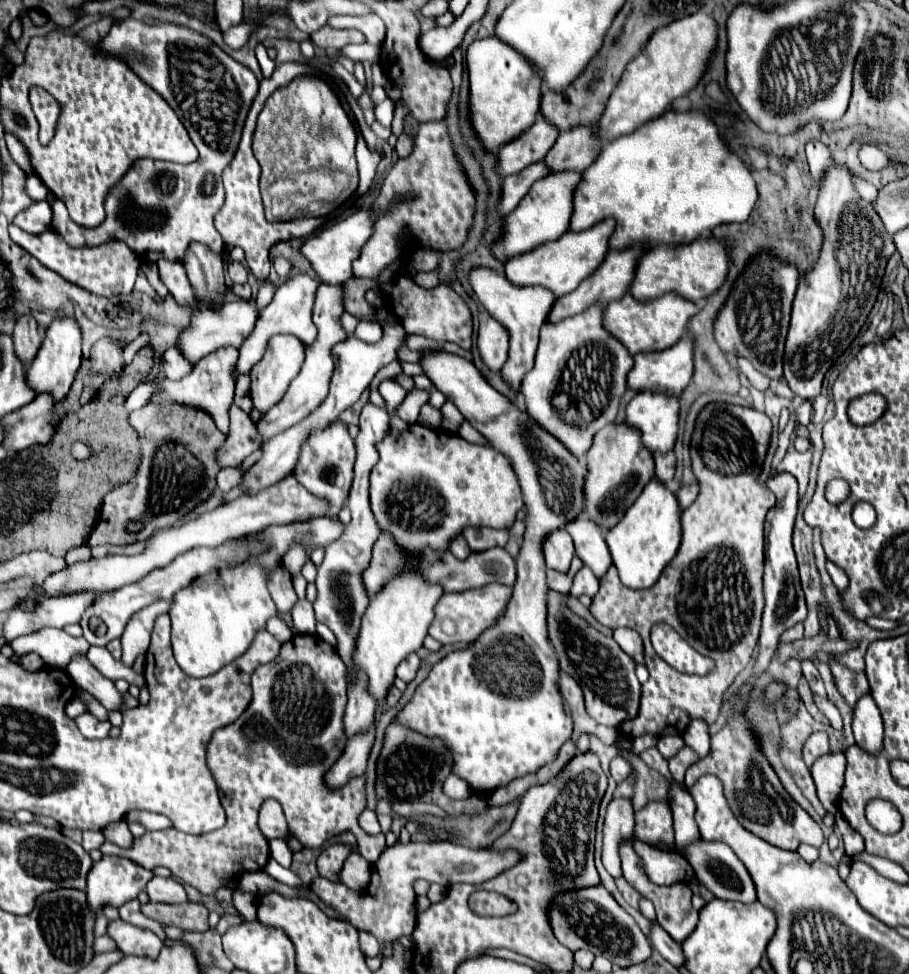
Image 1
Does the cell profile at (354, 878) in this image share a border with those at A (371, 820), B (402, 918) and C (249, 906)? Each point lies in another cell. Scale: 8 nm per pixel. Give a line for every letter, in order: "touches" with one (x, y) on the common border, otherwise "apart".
A: apart
B: touches (357, 888)
C: apart

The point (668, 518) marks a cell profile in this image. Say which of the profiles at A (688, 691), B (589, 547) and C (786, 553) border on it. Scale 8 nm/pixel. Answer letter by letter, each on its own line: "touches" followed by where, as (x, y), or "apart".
A: touches (662, 570)
B: touches (608, 547)
C: apart

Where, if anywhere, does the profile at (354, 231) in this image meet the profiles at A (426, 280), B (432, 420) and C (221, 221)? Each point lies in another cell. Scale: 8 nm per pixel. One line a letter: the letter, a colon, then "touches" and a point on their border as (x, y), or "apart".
A: apart
B: apart
C: touches (311, 233)

